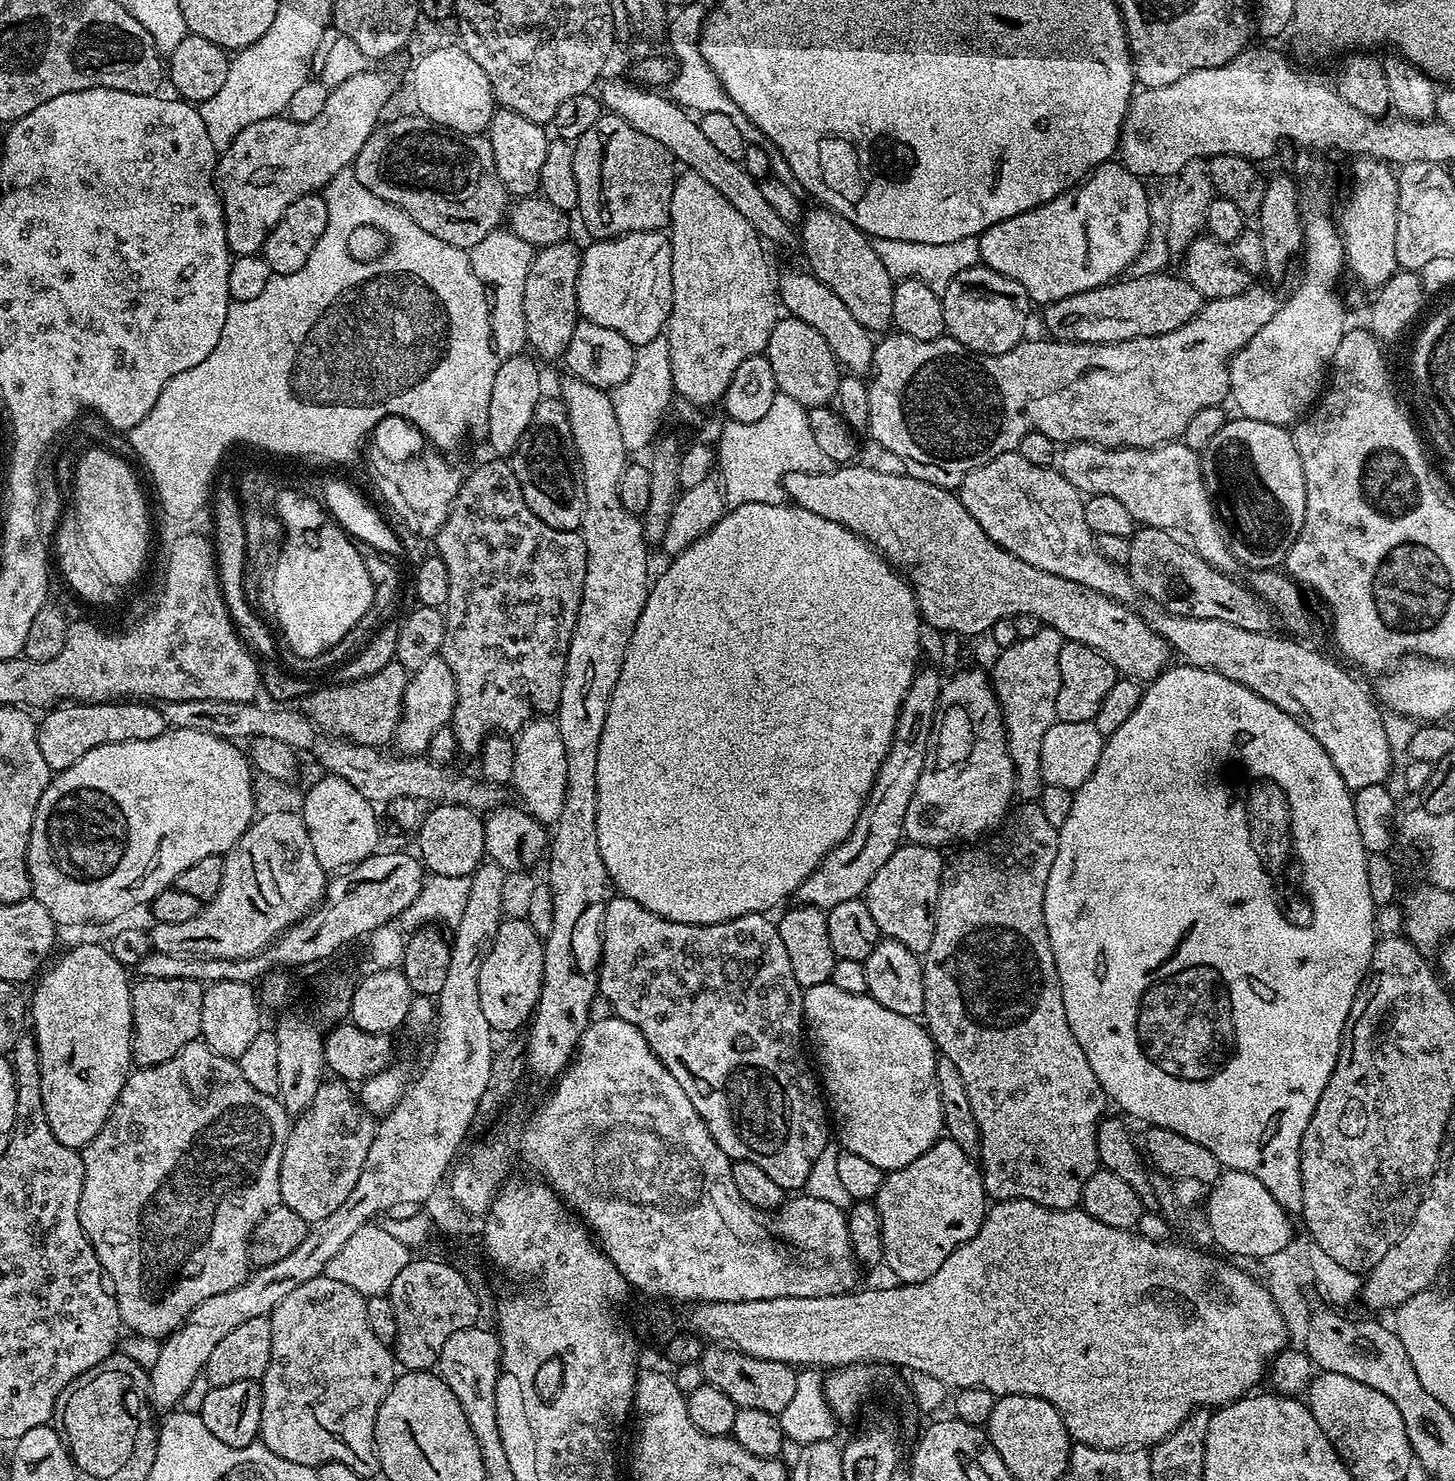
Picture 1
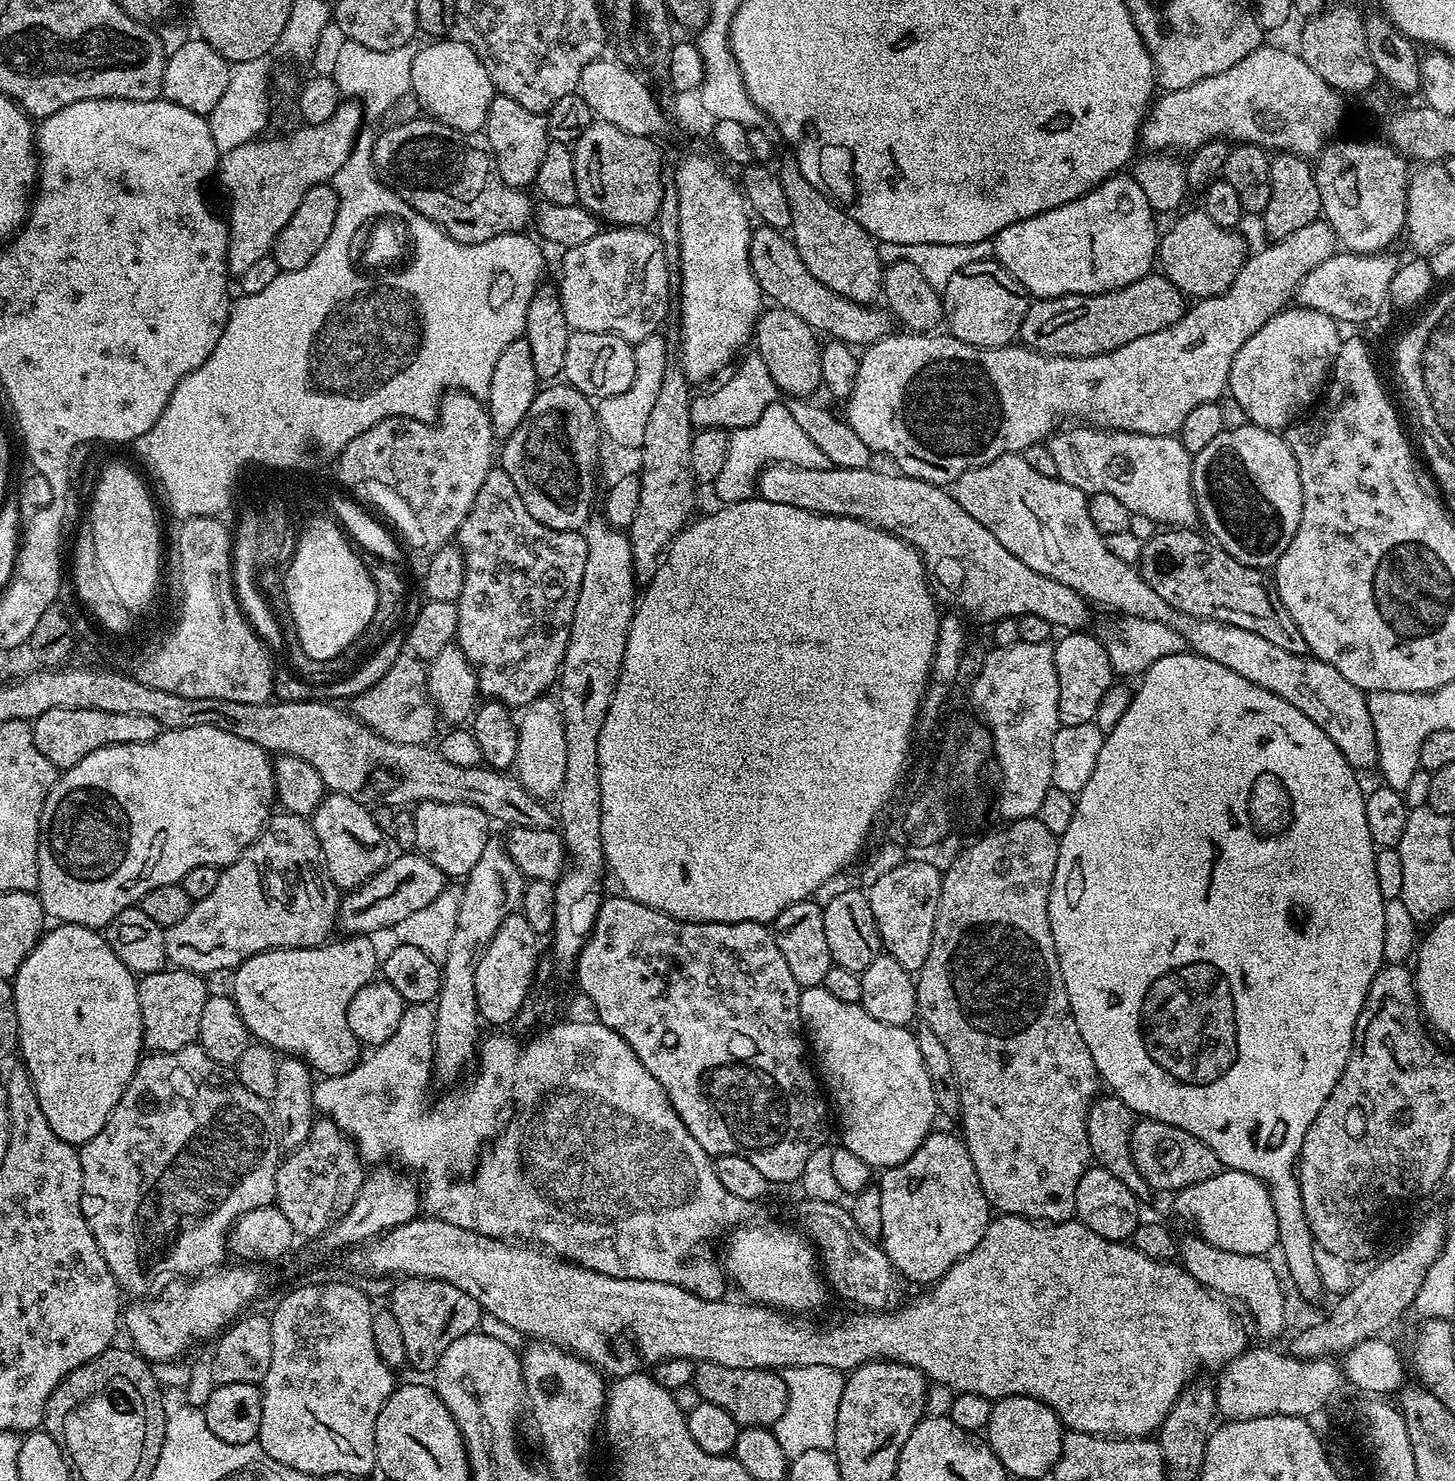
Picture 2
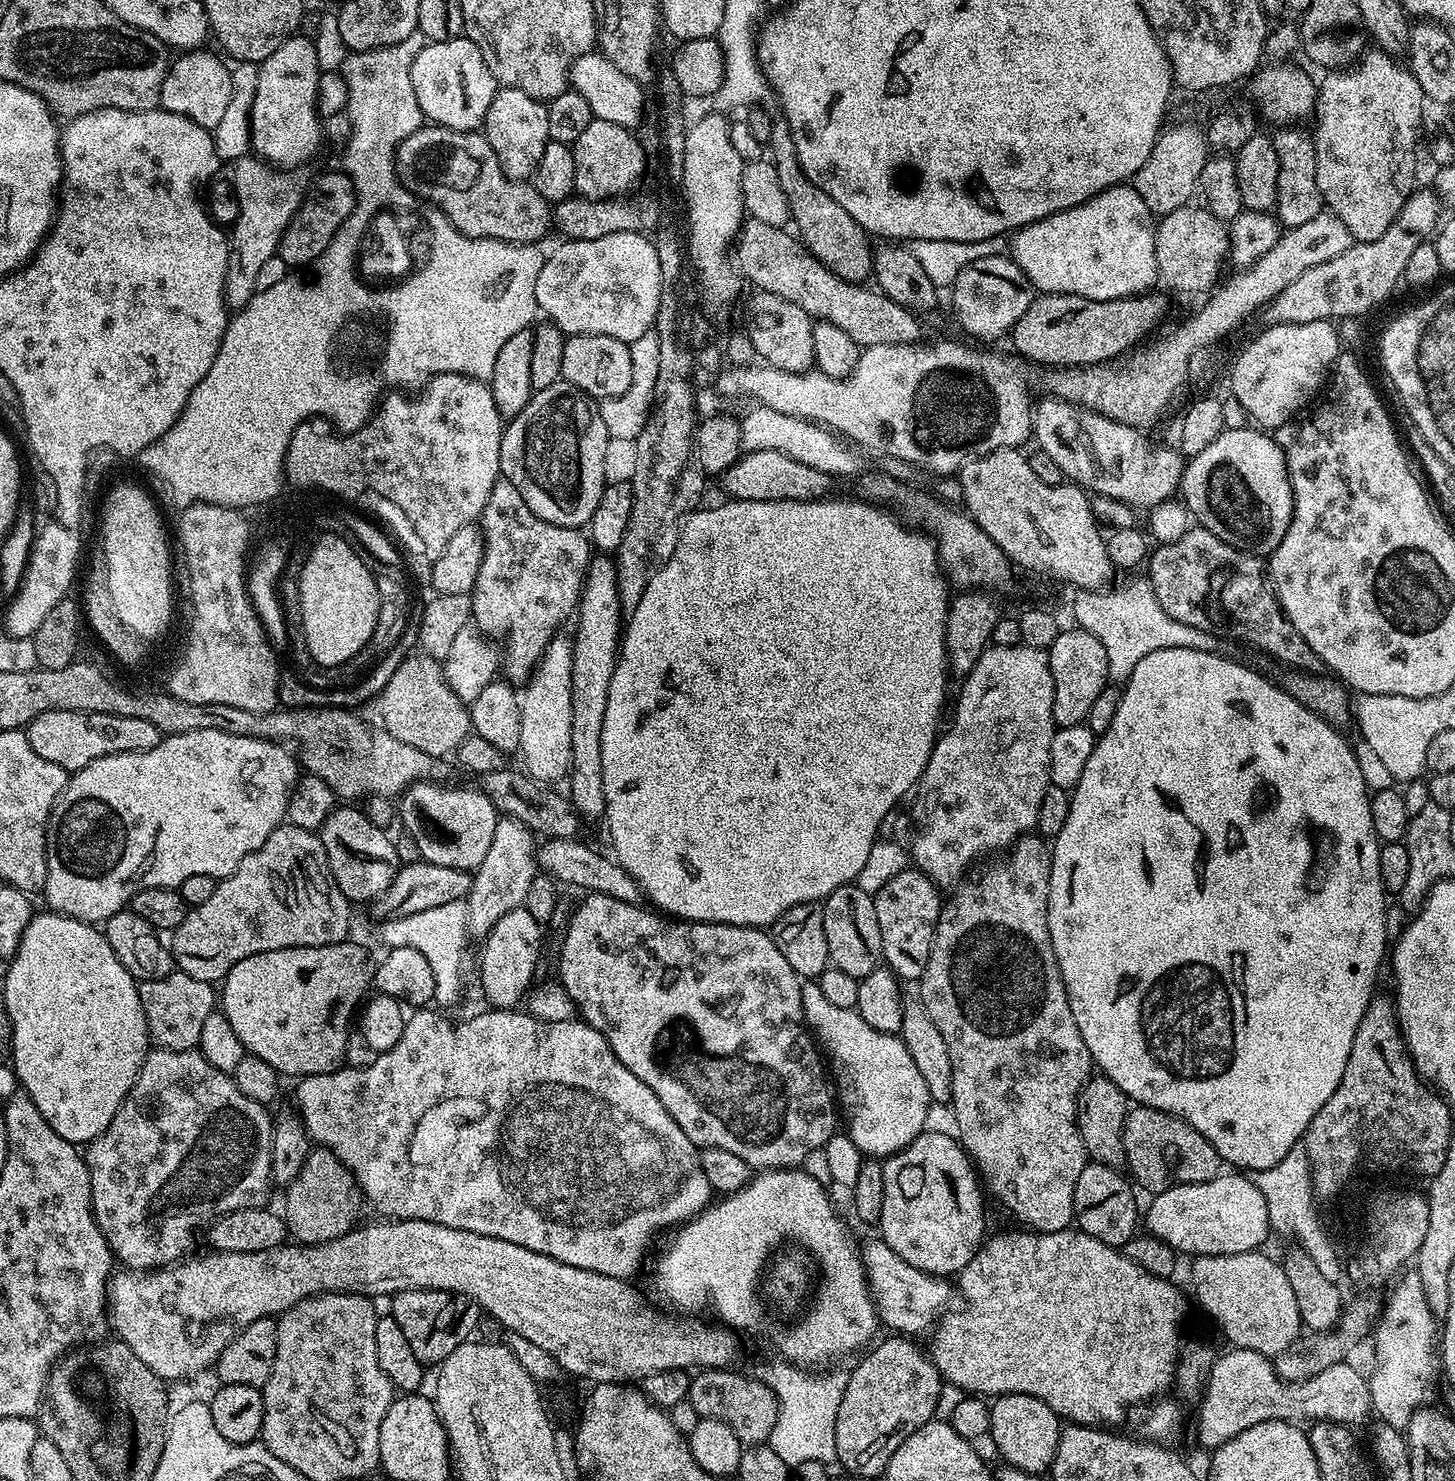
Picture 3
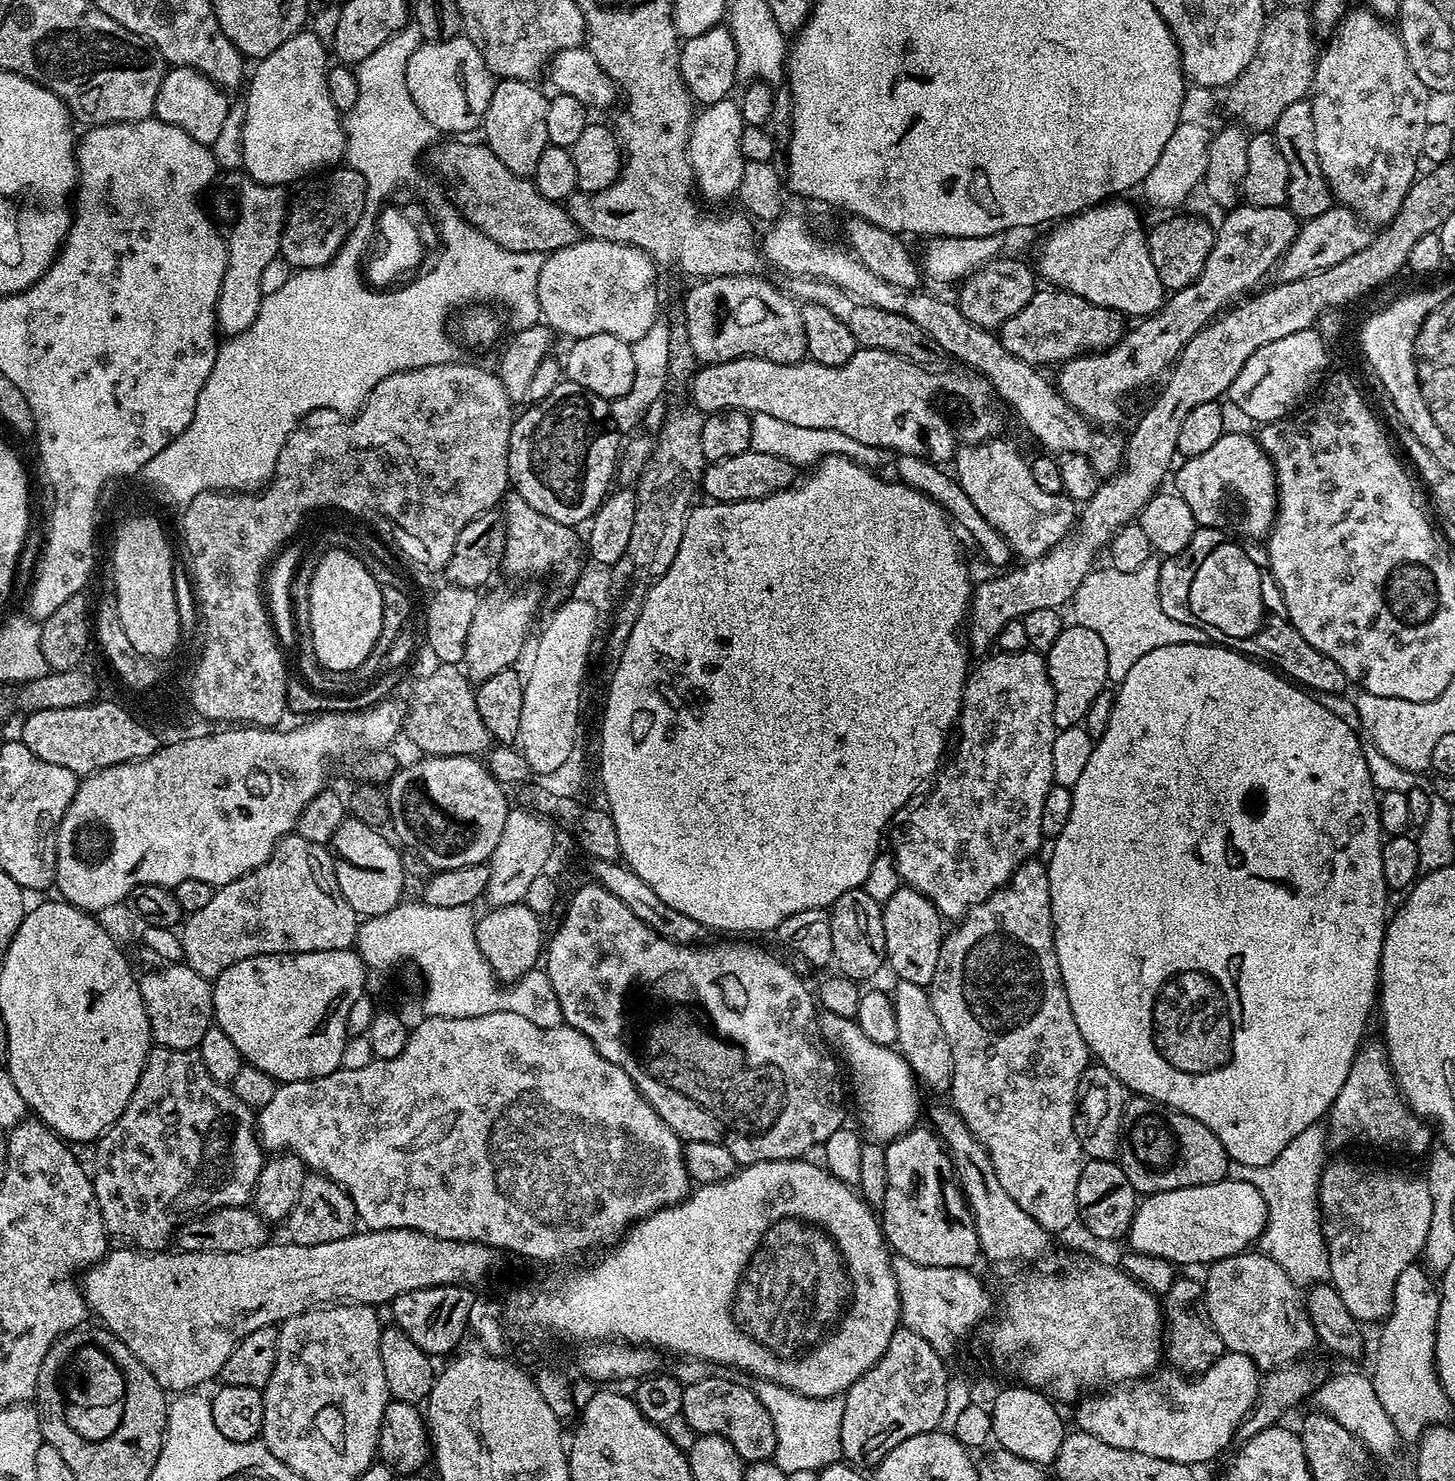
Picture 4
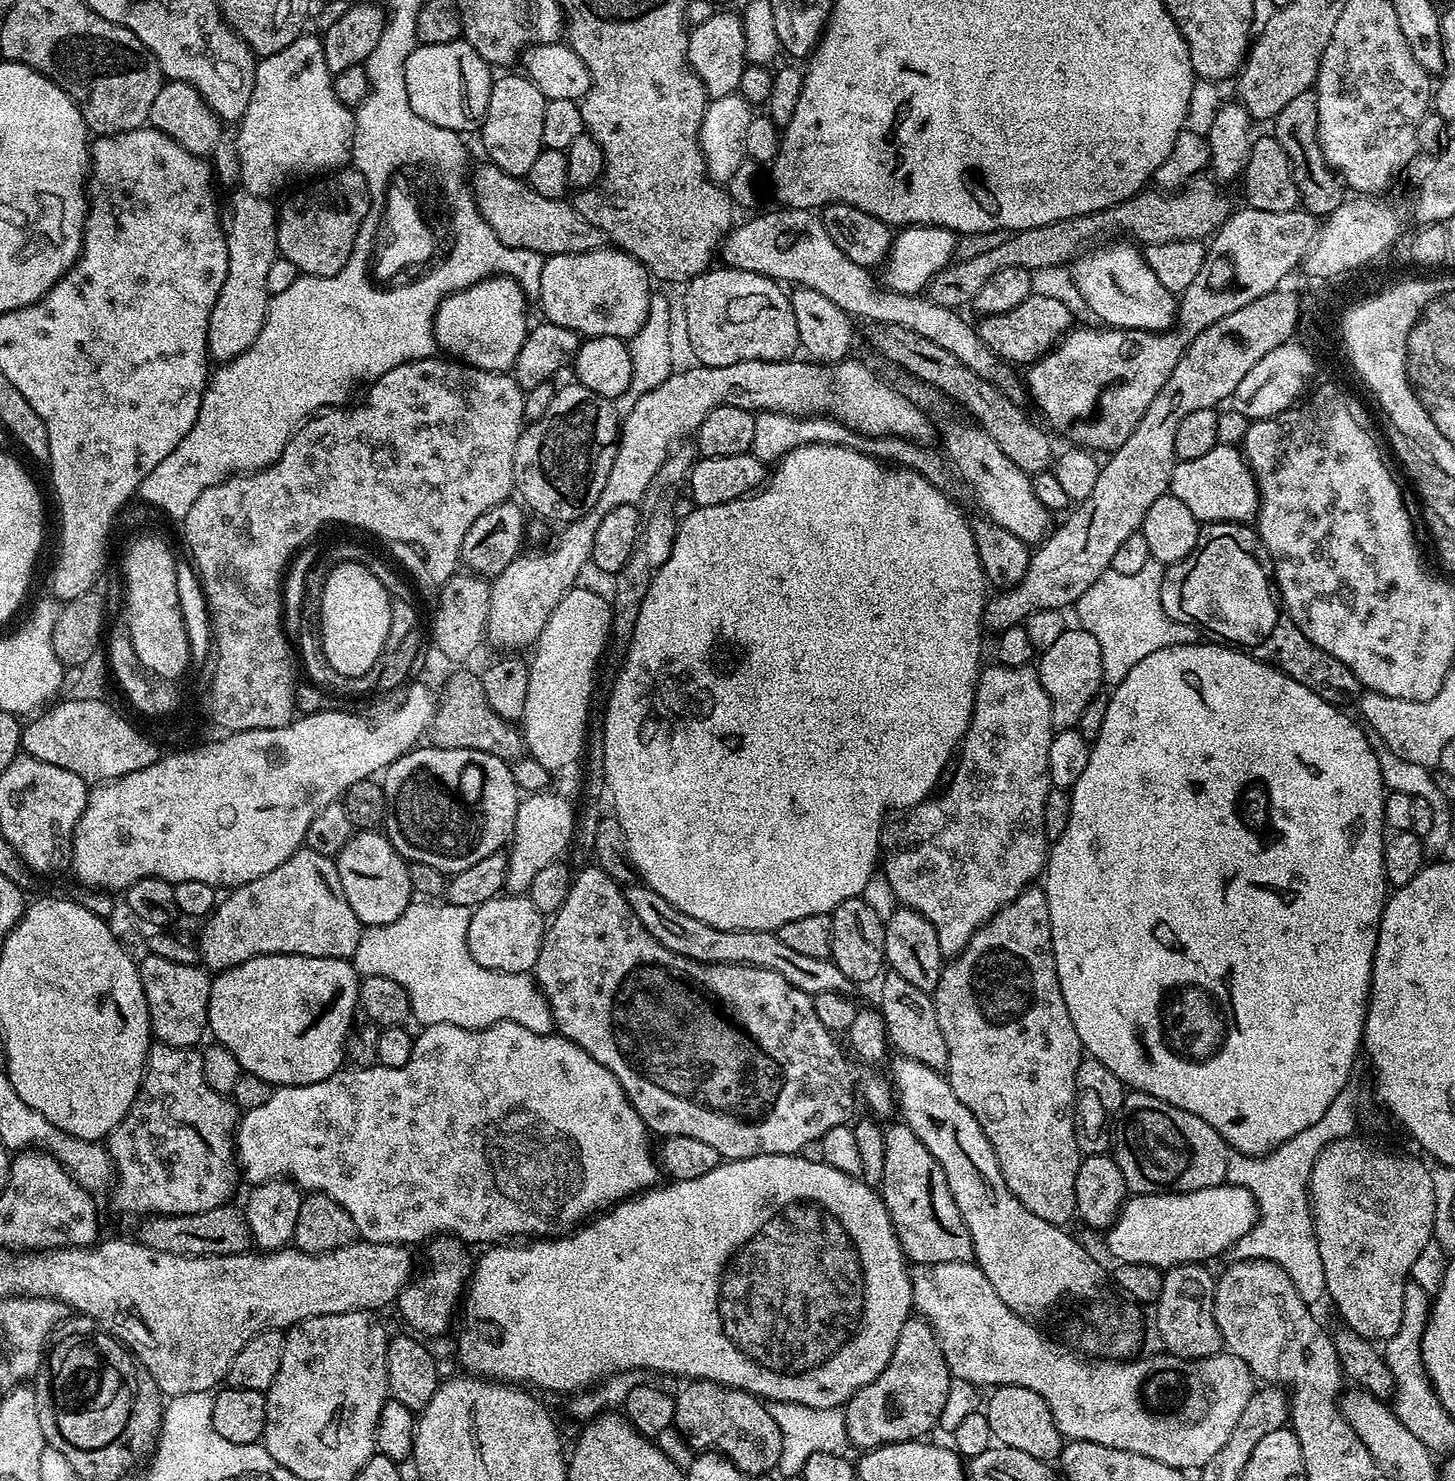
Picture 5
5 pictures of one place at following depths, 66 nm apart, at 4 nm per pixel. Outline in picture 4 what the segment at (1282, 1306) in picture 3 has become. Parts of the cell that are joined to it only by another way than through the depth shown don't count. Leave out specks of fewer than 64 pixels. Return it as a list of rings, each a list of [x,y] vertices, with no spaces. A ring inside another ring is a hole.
[[[1249,1250],[1246,1252],[1239,1252],[1236,1256],[1230,1258],[1222,1258],[1216,1260],[1213,1264],[1207,1265],[1206,1272],[1208,1277],[1203,1277],[1202,1283],[1204,1285],[1204,1301],[1206,1302],[1206,1310],[1210,1314],[1210,1322],[1214,1322],[1214,1330],[1218,1330],[1218,1338],[1222,1338],[1225,1349],[1230,1352],[1237,1352],[1238,1354],[1246,1354],[1256,1364],[1257,1368],[1261,1370],[1271,1370],[1273,1368],[1281,1368],[1284,1364],[1291,1364],[1301,1358],[1307,1357],[1308,1351],[1312,1347],[1317,1347],[1318,1341],[1316,1339],[1316,1331],[1308,1317],[1308,1309],[1305,1301],[1298,1293],[1297,1285],[1293,1284],[1291,1278],[1286,1274],[1286,1270],[1282,1270],[1282,1266],[1278,1266],[1278,1262],[1274,1262],[1269,1256],[1264,1255],[1259,1250]]]

